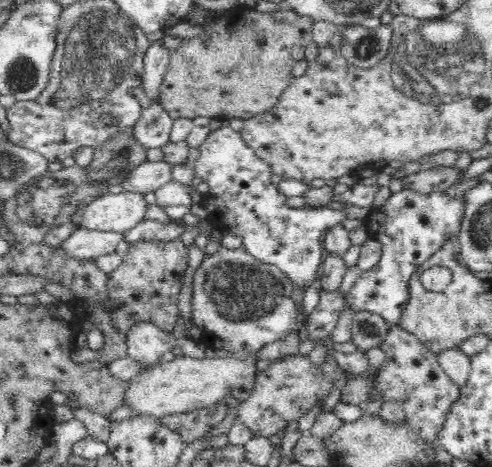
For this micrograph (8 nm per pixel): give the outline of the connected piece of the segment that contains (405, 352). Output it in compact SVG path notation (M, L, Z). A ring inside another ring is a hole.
M393 325L379 346L385 352L385 363L372 378L373 387L384 394L385 400L401 400L406 422L424 441L434 441L444 430L446 417L459 399L461 390L442 370L437 353L432 352L417 336Z

